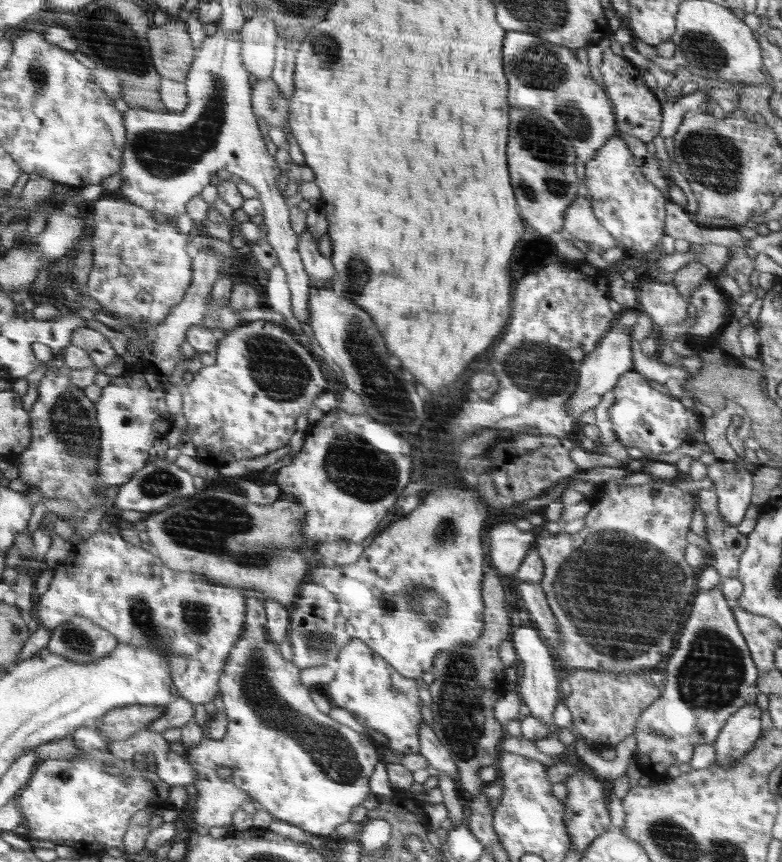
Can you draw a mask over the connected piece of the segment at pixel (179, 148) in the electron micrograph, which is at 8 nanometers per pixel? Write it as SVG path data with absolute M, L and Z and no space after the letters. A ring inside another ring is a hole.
M220 32L204 41L202 49L192 66L188 80L189 108L183 112L156 113L150 110L130 109L126 112L126 127L129 130L129 144L126 146L125 165L120 173L126 177L122 186L122 194L126 200L132 201L146 209L176 220L180 214L188 213L190 201L202 194L206 186L212 182L212 174L226 169L238 181L244 180L258 192L257 198L262 202L260 219L267 227L267 241L278 254L280 267L287 274L287 284L291 292L292 311L299 322L310 326L308 312L308 295L310 295L310 279L306 274L300 254L298 253L298 234L289 219L289 208L285 196L276 190L274 178L278 176L278 164L274 164L274 156L268 154L262 136L256 128L256 120L250 110L250 78L246 70L244 57L241 55L241 34L239 32Z

